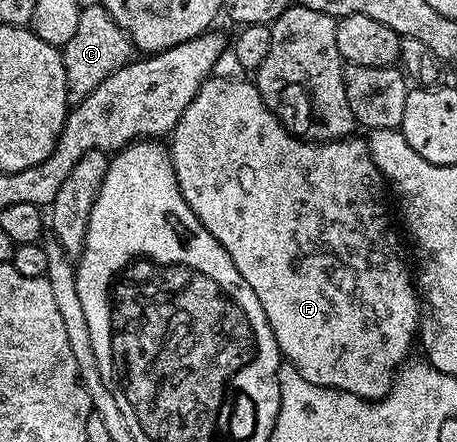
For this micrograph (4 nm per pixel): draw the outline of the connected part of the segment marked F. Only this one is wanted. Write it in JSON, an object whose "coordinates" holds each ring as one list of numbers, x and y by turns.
{"coordinates":[[210,76,199,88,195,100,187,104,183,116,173,129,171,141,167,149,169,159,173,162,173,171,179,184,179,192,183,192,183,200,199,216,203,228,227,248,227,256,239,268,239,276,251,284,251,292,259,296,259,304,263,304,263,312,267,316,267,324,271,324,271,332,275,332,275,340,281,349,282,359,292,369,303,376,312,386,331,388,338,392,351,392,360,398,376,400,384,398,392,388,402,366,410,357,409,349,415,346,419,338,419,327,423,307,419,301,419,291,415,285,411,266,405,263,401,255,401,242,397,239,397,230,393,227,393,218,389,215,389,202,385,199,387,183,381,177,379,168,375,168,375,160,371,160,368,141,364,137,350,136,331,142,307,142,296,138,277,117,267,108,263,96,252,81,244,82,244,77,218,78]]}

